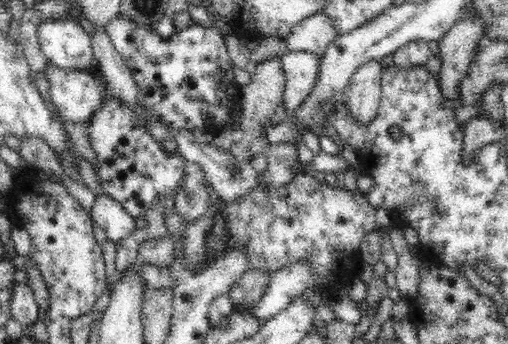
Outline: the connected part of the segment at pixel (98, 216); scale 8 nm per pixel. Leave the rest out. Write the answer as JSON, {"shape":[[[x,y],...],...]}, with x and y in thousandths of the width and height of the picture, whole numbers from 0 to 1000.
{"shape":[[[209,561],[189,564],[179,628],[187,654],[203,666],[211,695],[224,706],[252,689],[270,660],[268,634],[260,631],[234,584]]]}

